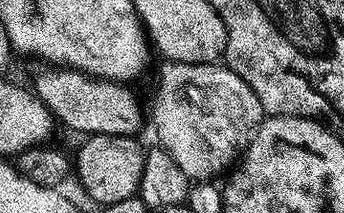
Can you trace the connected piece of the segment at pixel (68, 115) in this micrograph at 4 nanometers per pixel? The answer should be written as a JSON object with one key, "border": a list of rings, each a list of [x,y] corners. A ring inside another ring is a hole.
{"border":[[[70,68],[61,70],[44,70],[34,83],[36,96],[52,111],[53,117],[60,120],[68,128],[76,132],[94,136],[130,136],[135,137],[136,131],[146,124],[146,108],[140,105],[140,100],[131,92],[129,85],[115,80],[98,80],[95,76],[85,76],[83,72],[75,72]]]}

